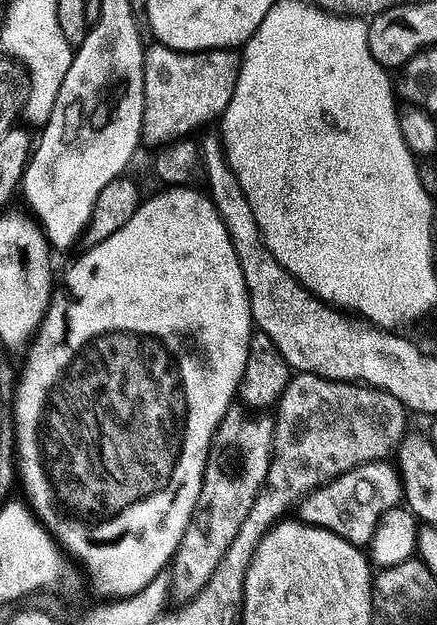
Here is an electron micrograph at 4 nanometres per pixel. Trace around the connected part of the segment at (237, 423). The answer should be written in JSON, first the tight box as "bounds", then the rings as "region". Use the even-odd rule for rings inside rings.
{"bounds":[171,410,274,602],"region":[[[231,410],[225,415],[217,432],[223,446],[235,446],[245,452],[247,458],[247,468],[243,472],[245,478],[243,480],[237,480],[233,476],[227,478],[217,466],[211,472],[205,472],[197,513],[193,516],[193,522],[189,525],[171,565],[172,595],[181,602],[193,600],[204,590],[207,582],[211,582],[215,570],[219,570],[219,566],[225,560],[229,547],[237,543],[239,530],[243,522],[247,522],[257,501],[249,492],[263,491],[262,488],[249,488],[249,476],[261,476],[266,481],[269,478],[269,463],[273,460],[274,421],[270,417],[268,420],[265,417],[268,415],[265,414],[254,414],[249,410],[237,411]]]}

